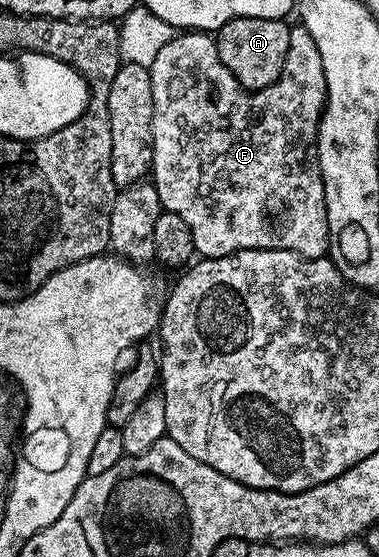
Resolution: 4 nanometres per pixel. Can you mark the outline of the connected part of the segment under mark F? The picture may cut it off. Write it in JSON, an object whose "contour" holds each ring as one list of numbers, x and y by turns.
{"contour":[[300,24,290,26,290,47,288,48,288,56,284,60,282,75,272,84,268,84,268,88,264,88,263,90,249,91,245,90,245,88,239,84,236,80,236,76,232,76,232,72,228,72,228,68,224,68,224,64,220,60,217,41,206,32,175,33,174,37,168,40,168,44,164,44,164,48,160,48,160,52,156,52,156,60,152,60,152,64,150,65,150,75,152,76,152,108,154,109,154,115,152,116,152,144,154,145,152,181,156,189,158,189,163,211,168,214,178,214,180,220,184,220,184,224,188,224,188,228,192,232,195,251,197,251,202,258,223,258,224,256,235,254,241,250,290,250,293,254,298,254,301,258,323,257,330,249,330,239,332,237,330,225,328,224,328,216,326,215,322,173,318,167,318,125,322,119,322,109,326,107,326,80,324,78,324,60,320,60,320,48,316,48,316,40,312,40,310,33]]}

